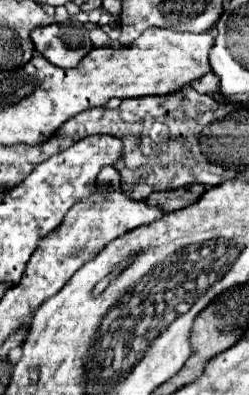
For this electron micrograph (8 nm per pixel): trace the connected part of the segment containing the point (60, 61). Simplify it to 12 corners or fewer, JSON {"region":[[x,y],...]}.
{"region":[[39,27],[35,49],[57,67],[77,67],[93,49],[89,31]]}

